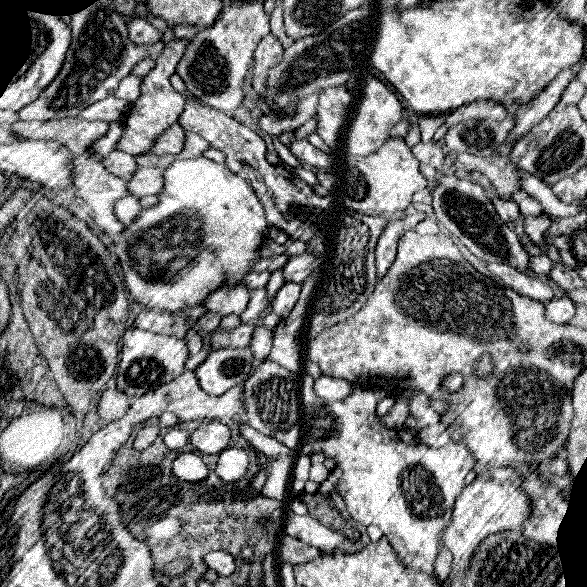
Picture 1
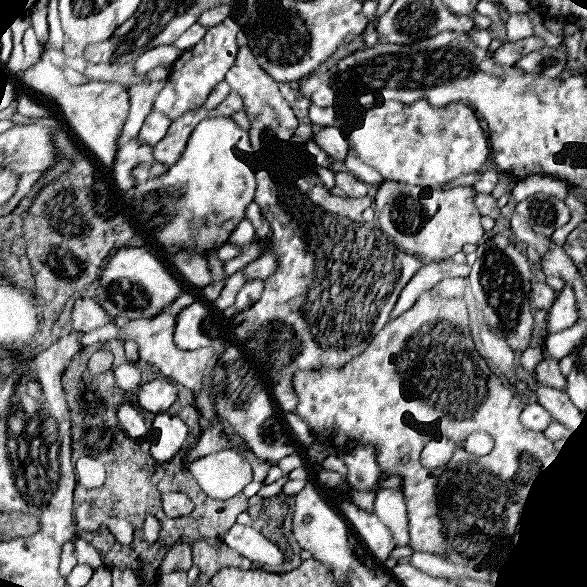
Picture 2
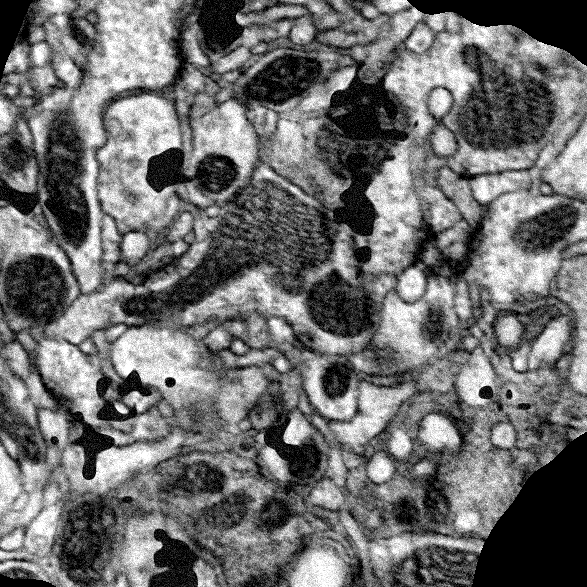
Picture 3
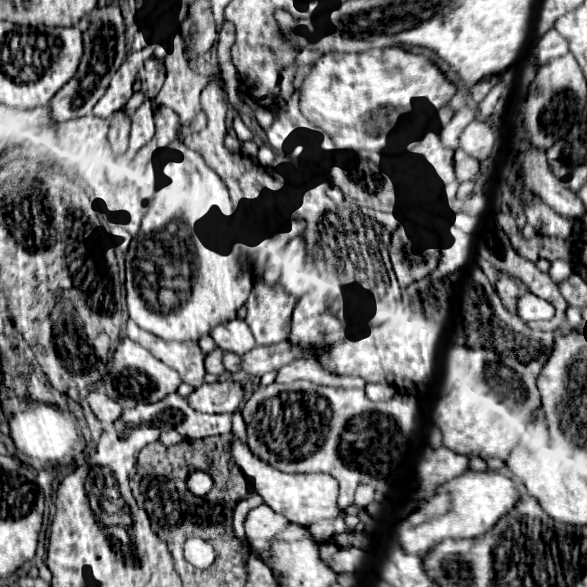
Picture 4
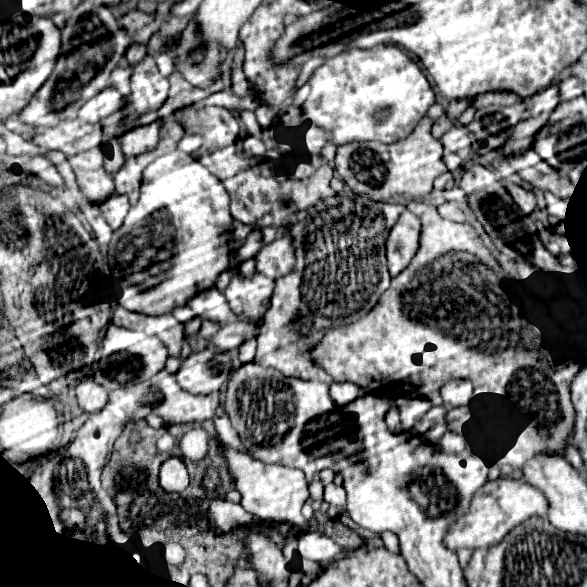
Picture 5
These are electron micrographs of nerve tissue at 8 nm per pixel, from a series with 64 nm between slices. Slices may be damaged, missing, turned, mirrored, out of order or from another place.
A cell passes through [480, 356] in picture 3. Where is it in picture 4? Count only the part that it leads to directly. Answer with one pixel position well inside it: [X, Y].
[301, 497]

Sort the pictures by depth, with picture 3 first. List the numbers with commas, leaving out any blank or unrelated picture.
3, 2, 1, 5, 4

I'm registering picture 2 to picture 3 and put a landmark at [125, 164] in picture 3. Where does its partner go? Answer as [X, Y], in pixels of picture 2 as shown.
[411, 128]

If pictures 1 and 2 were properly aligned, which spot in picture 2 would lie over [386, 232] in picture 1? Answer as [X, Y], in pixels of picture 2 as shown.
[418, 275]

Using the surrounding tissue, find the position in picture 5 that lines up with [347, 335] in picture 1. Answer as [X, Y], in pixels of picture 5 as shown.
[361, 338]

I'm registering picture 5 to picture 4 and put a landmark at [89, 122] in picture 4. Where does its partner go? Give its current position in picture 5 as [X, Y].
[75, 124]

